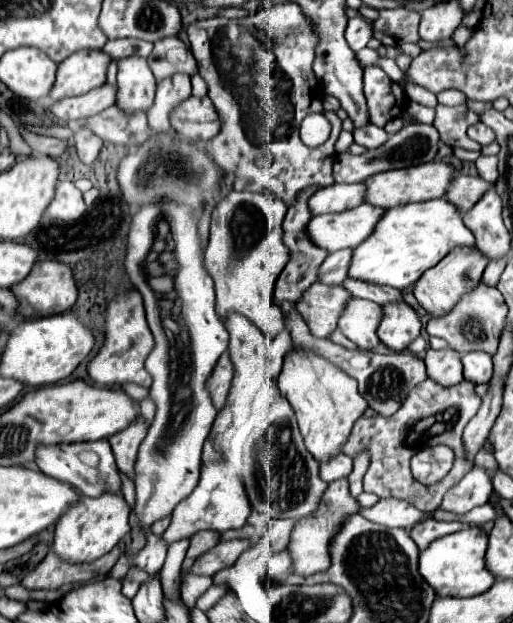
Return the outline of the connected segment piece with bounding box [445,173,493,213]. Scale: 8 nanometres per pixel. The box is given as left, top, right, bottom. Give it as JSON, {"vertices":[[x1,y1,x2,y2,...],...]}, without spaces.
{"vertices":[[457,173,453,175,447,187,445,199,451,201,461,213,467,213,481,199,481,193,485,193,491,187,493,183,487,183,481,177,469,177,469,175]]}

